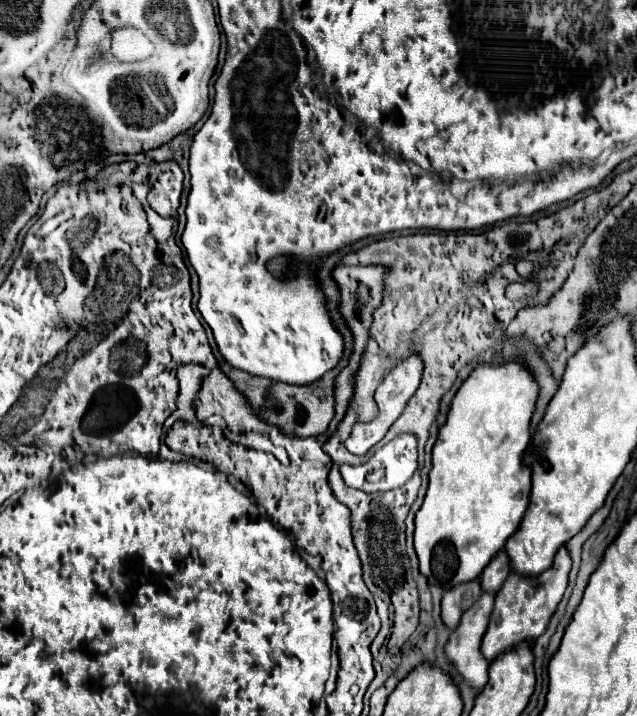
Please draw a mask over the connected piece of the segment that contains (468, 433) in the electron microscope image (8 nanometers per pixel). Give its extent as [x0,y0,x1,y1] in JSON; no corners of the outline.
[415,360,539,590]

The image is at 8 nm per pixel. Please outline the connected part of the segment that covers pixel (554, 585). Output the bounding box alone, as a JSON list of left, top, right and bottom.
[481,546,571,660]

